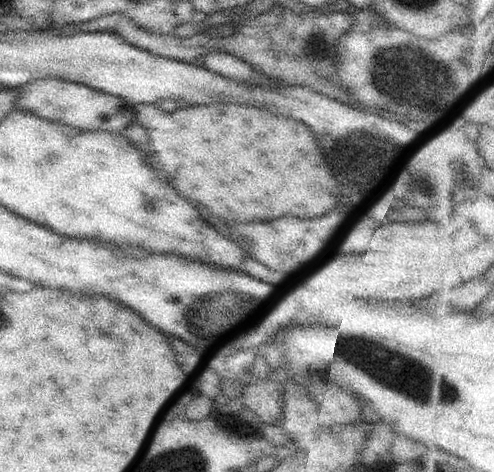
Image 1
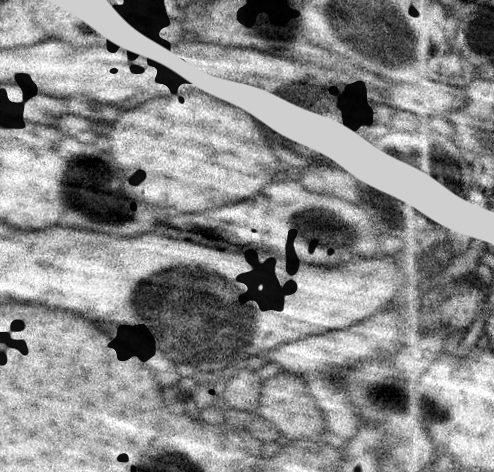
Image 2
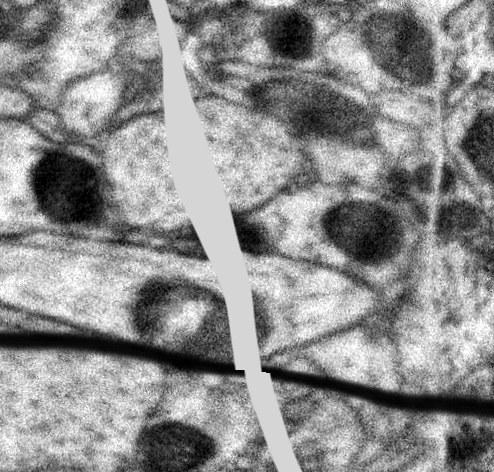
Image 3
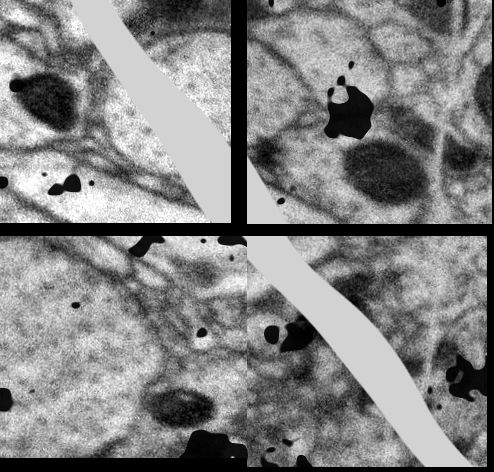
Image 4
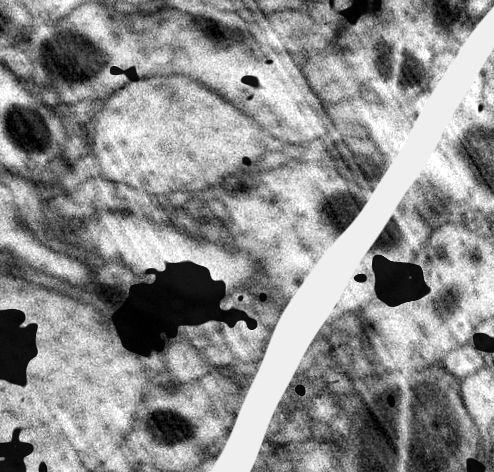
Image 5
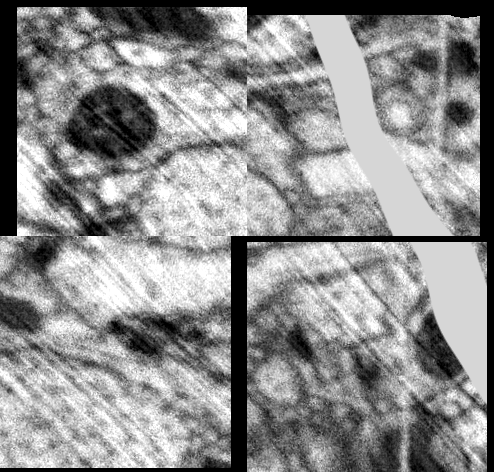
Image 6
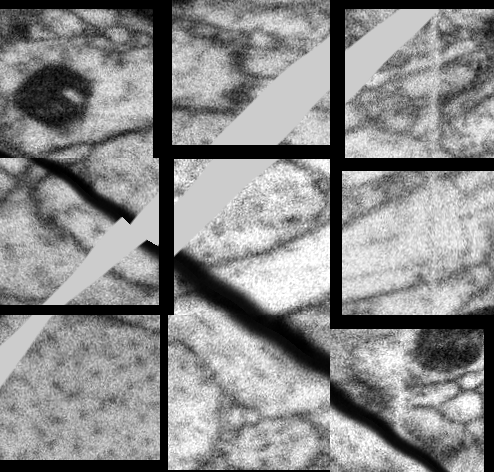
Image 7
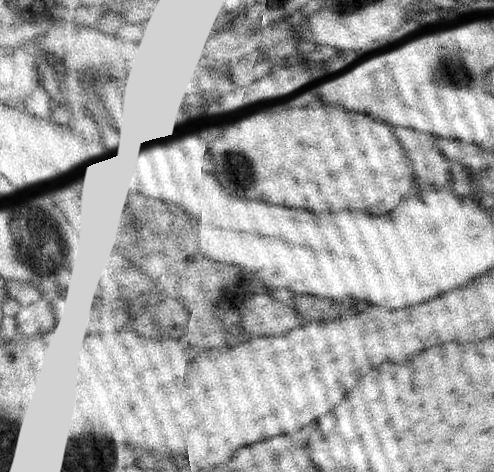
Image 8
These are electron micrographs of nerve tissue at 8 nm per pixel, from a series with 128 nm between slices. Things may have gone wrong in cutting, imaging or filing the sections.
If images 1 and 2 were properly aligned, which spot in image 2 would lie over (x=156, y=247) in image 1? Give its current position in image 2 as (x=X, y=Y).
(x=111, y=242)

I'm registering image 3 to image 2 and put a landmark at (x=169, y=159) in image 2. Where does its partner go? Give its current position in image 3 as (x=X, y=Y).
(x=155, y=169)

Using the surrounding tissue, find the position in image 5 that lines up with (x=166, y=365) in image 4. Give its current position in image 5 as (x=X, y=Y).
(x=141, y=386)

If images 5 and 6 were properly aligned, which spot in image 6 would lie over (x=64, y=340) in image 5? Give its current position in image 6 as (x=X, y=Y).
(x=96, y=396)

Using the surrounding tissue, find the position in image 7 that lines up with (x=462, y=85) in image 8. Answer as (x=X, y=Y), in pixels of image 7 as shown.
(x=32, y=109)

